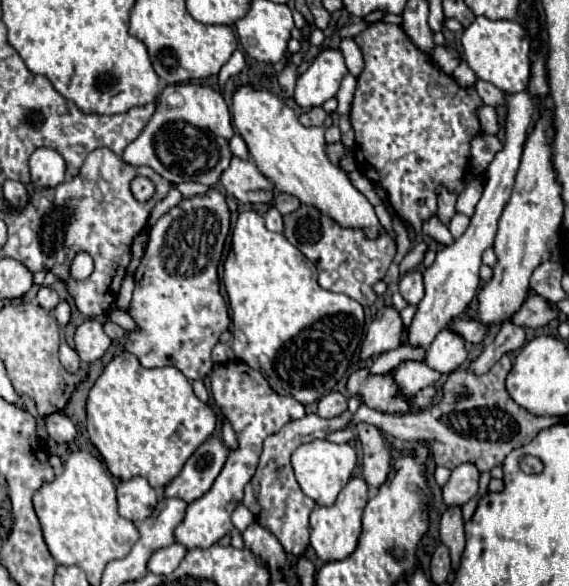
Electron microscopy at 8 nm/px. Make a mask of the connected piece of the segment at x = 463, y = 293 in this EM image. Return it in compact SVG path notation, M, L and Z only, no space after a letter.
M522 91L516 95L506 95L506 99L508 99L508 119L506 119L504 149L500 153L496 153L494 161L488 167L486 187L484 187L482 199L476 205L476 213L470 219L470 227L466 229L466 233L460 239L456 239L454 245L442 247L436 255L434 265L428 267L424 273L426 295L418 303L418 311L408 327L408 345L410 347L428 349L428 345L434 341L436 333L440 333L440 329L444 329L448 323L452 323L468 307L468 303L474 299L474 295L478 291L478 285L480 285L478 269L482 265L480 257L482 257L484 249L492 247L500 213L504 211L504 205L508 203L508 197L512 195L514 177L518 173L518 165L520 165L524 141L526 141L526 129L532 121L532 113L534 113L534 101L528 91Z

